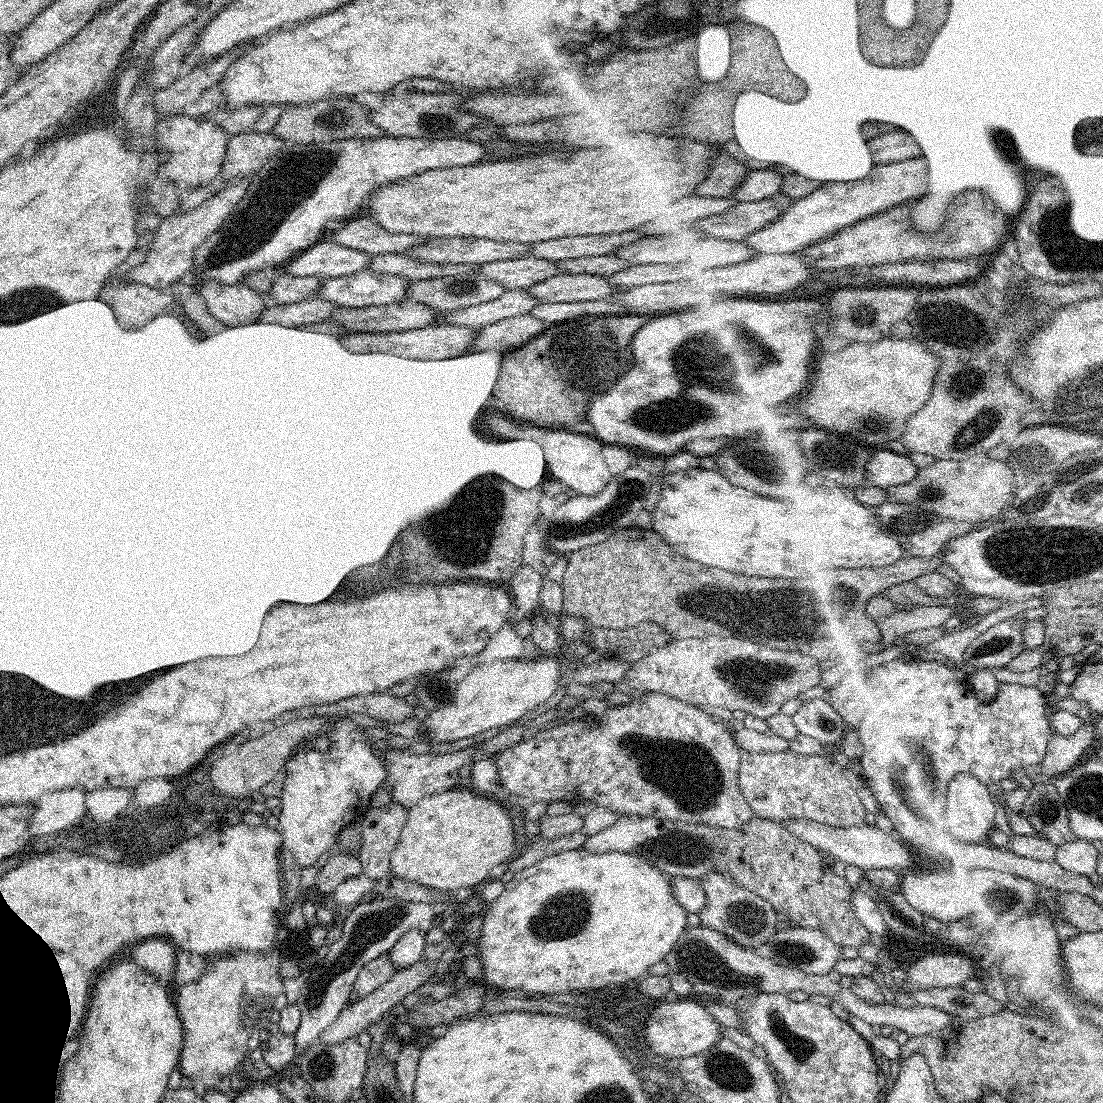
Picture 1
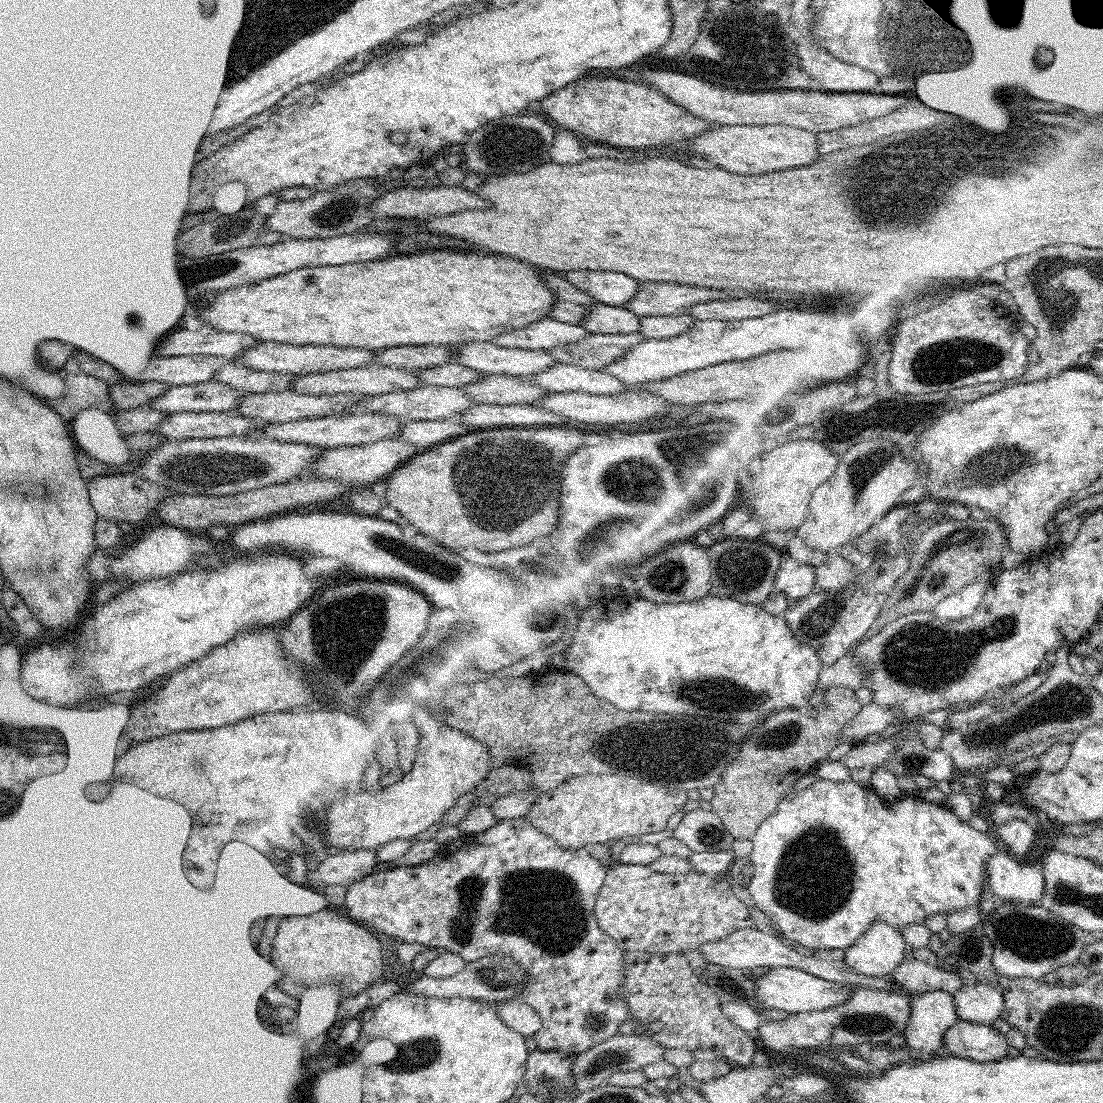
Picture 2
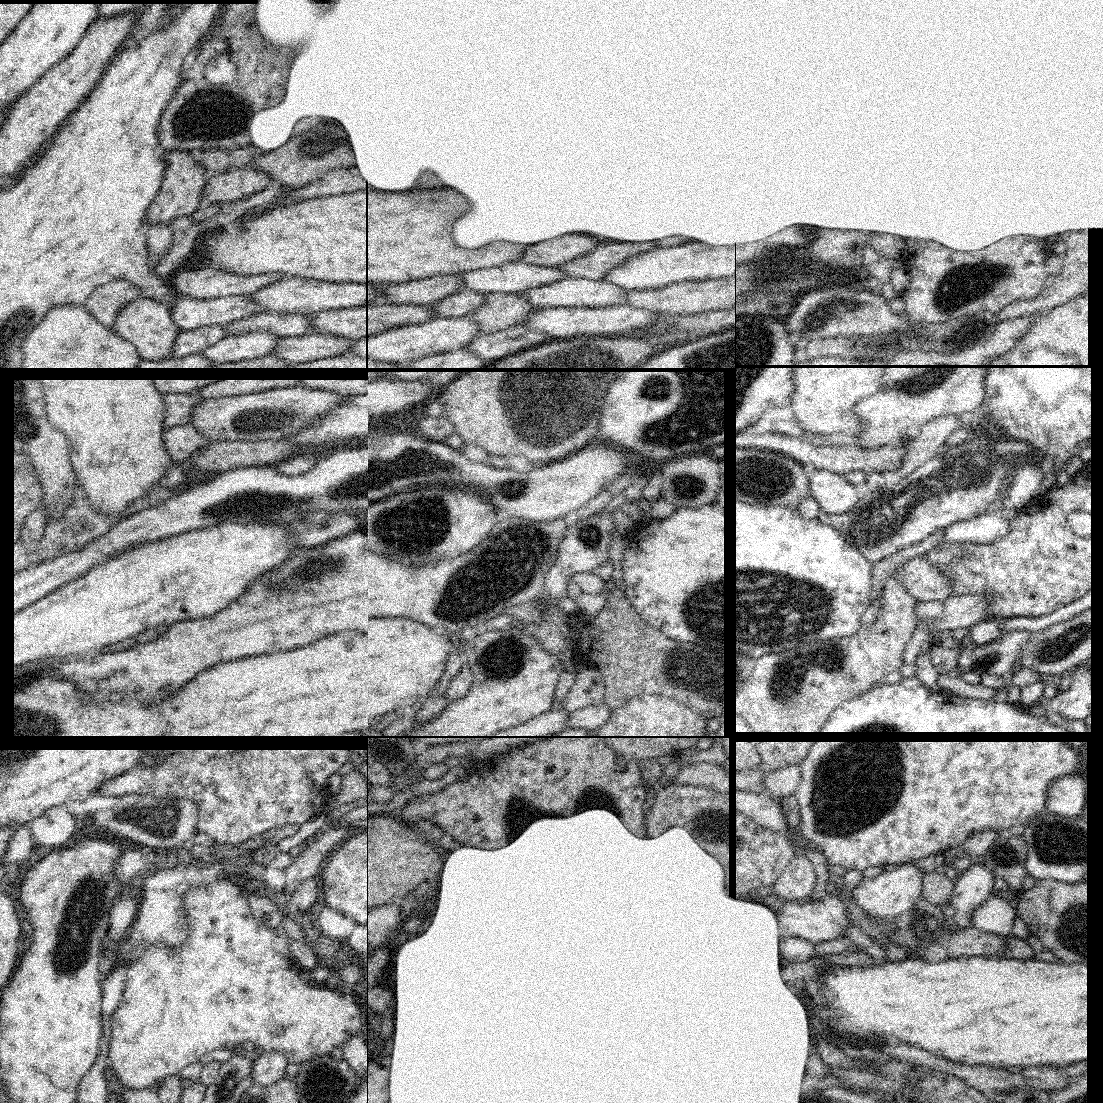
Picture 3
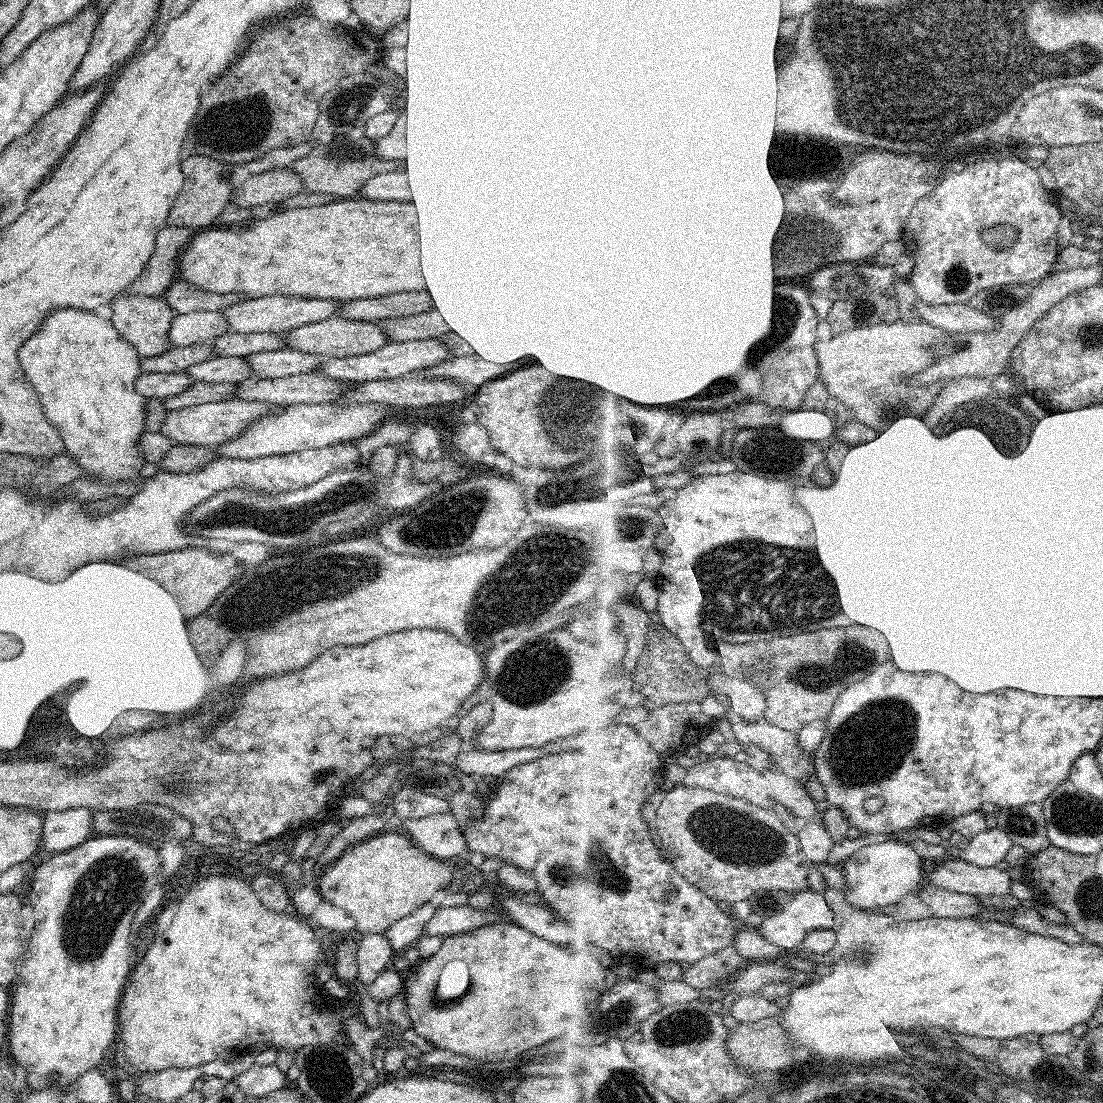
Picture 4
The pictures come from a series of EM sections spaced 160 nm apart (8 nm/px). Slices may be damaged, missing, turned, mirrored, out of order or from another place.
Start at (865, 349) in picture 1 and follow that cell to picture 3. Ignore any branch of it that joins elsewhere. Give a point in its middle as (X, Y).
(825, 389)

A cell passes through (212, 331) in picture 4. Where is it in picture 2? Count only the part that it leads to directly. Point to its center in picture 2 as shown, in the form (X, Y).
(191, 370)

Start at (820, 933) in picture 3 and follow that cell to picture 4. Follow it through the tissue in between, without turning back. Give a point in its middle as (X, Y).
(809, 911)

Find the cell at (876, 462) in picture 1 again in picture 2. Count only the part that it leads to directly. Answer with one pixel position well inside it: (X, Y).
(796, 581)

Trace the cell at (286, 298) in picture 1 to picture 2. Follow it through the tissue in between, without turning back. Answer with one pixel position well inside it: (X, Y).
(125, 396)

